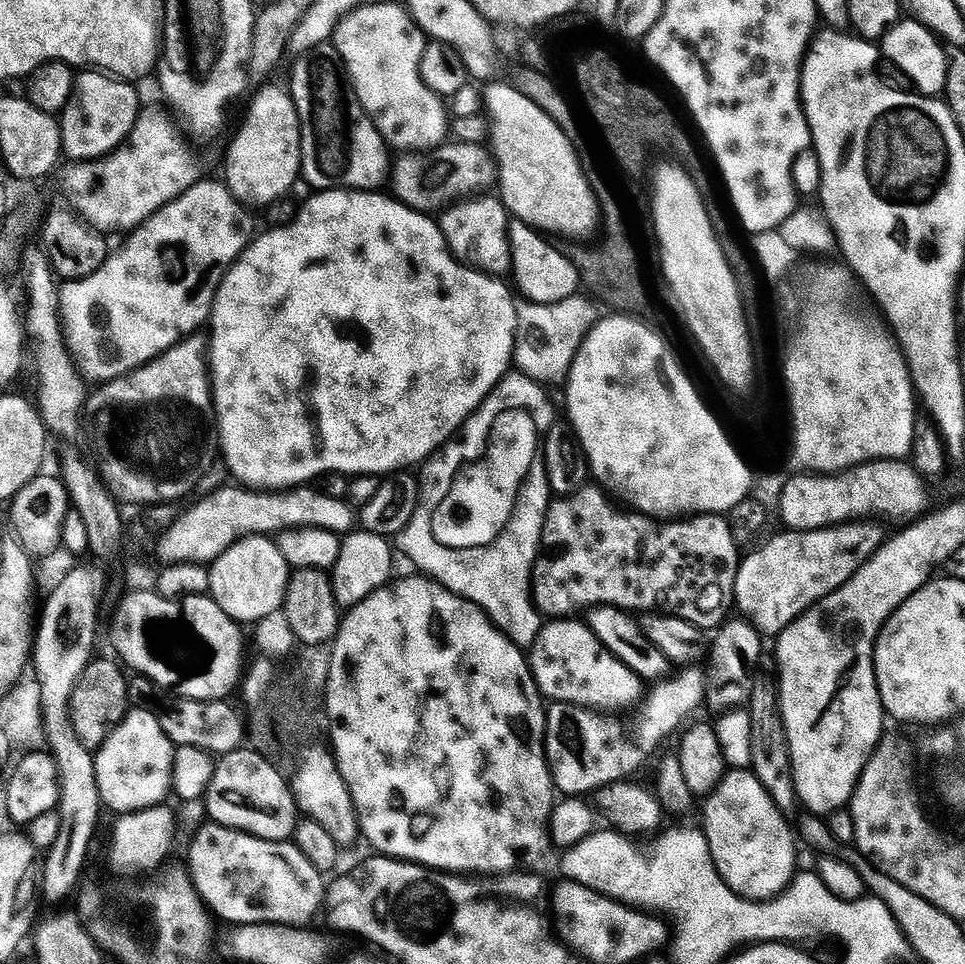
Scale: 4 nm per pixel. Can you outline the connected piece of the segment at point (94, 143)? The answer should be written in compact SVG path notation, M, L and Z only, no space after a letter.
M84 70L76 77L72 97L59 117L65 157L79 162L97 162L112 155L131 136L142 115L135 83L99 70Z

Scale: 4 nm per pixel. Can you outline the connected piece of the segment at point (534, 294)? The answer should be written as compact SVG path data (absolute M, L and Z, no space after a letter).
M513 219L508 226L508 241L512 247L511 275L516 275L515 287L520 287L519 295L533 304L557 304L577 295L580 288L580 272L572 265L572 260L564 252L559 252L551 244L547 235L537 229Z

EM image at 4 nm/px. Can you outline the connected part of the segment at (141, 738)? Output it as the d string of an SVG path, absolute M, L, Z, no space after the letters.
M141 708L129 711L94 756L103 807L113 808L116 814L127 814L163 805L172 792L173 751L172 740L166 738L154 714Z

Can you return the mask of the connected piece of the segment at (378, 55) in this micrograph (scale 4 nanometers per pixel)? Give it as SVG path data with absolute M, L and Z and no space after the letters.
M365 3L336 27L334 46L344 59L362 106L376 123L385 144L400 154L429 153L450 136L449 109L441 97L429 90L420 73L425 43L424 31L412 21L412 13L396 4Z

